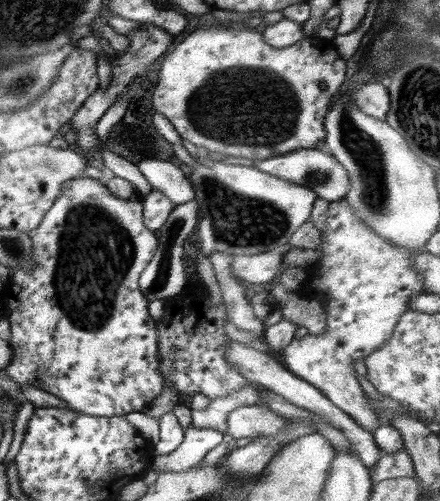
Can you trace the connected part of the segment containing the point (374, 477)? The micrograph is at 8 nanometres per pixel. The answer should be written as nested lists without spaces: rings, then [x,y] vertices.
[[[403,447],[400,451],[381,455],[378,463],[370,471],[372,484],[391,478],[414,477],[415,471],[412,458]]]

